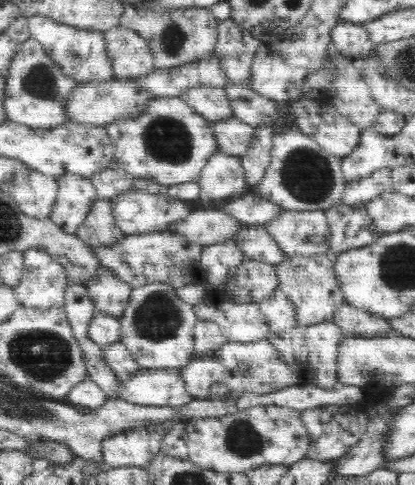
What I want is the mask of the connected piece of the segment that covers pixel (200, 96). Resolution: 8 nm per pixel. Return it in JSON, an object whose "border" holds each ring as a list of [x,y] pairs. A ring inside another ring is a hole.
{"border":[[[192,87],[181,97],[196,113],[203,115],[203,118],[209,119],[212,123],[233,117],[225,87]]]}

